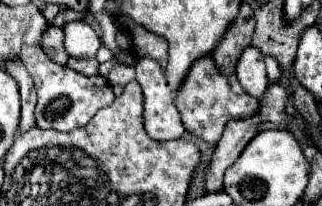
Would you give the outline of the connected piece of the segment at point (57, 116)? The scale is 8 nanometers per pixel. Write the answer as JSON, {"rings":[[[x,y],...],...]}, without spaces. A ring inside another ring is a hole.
{"rings":[[[22,46],[20,52],[22,62],[26,64],[28,72],[32,74],[34,86],[38,90],[38,104],[36,104],[36,124],[40,128],[52,128],[60,132],[70,132],[78,126],[86,126],[96,110],[114,102],[114,92],[106,78],[102,76],[84,76],[74,72],[68,66],[60,66],[52,62],[40,46]]]}

